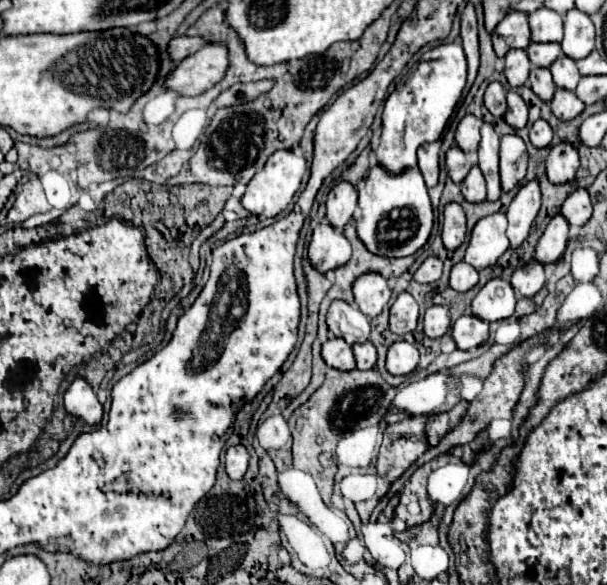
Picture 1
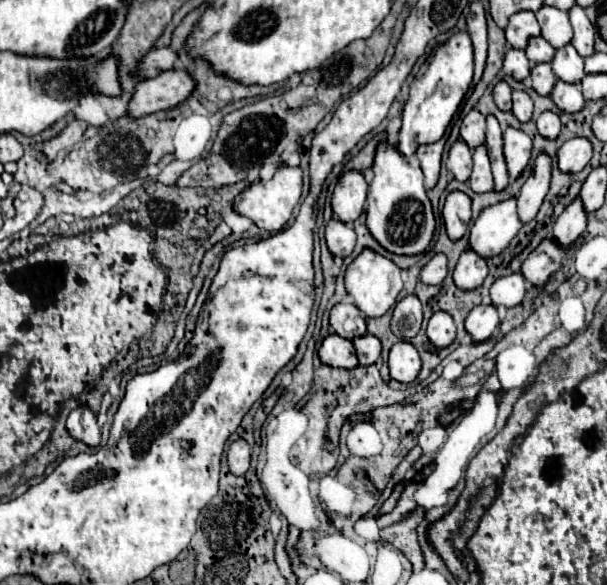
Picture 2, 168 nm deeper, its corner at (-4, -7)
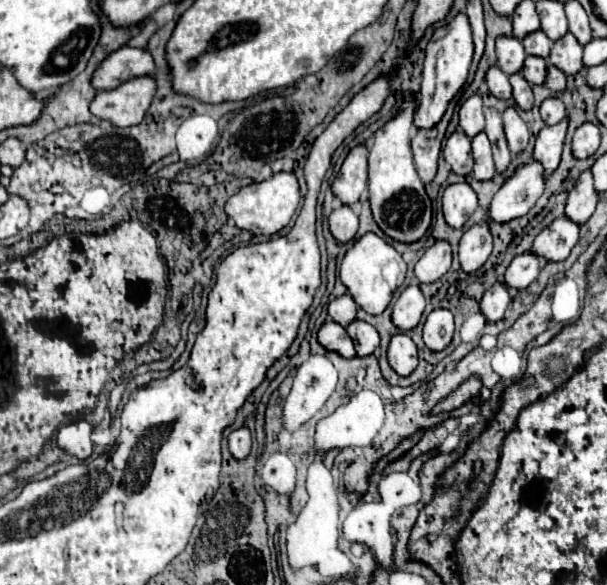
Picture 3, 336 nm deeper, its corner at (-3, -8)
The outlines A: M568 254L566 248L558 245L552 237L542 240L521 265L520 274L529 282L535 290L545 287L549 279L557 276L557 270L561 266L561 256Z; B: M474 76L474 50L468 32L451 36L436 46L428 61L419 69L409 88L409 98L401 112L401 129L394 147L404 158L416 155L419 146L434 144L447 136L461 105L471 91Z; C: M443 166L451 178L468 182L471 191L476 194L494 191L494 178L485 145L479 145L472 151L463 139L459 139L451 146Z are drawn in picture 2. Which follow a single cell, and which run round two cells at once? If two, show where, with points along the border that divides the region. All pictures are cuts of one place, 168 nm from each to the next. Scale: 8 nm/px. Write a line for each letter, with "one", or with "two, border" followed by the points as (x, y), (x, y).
A: one
B: one
C: two, border (472, 151), (471, 172), (468, 181)

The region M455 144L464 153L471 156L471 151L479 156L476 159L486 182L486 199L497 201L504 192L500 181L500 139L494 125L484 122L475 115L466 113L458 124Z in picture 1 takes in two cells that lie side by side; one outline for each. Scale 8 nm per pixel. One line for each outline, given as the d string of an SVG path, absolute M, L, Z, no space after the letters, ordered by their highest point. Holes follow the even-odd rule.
M466 113L465 117L459 121L454 143L469 156L472 155L471 151L473 151L473 154L478 152L479 142L482 139L480 129L483 122L481 118L470 113Z
M483 122L480 129L482 137L479 142L478 152L476 157L477 164L479 165L486 182L486 199L489 201L497 201L504 192L501 187L500 181L500 139L494 125L490 122Z

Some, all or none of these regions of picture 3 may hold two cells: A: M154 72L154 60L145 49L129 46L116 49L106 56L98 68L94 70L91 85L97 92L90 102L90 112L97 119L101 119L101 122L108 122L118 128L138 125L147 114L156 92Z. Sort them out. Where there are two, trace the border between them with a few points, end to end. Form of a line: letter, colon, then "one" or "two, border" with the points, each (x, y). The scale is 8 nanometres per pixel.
A: two, border (152, 76), (136, 76), (124, 80), (114, 88), (97, 91)

